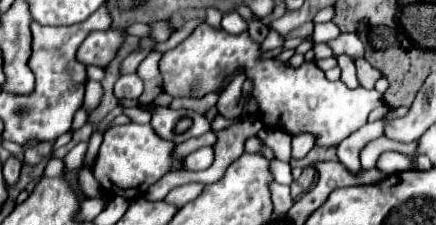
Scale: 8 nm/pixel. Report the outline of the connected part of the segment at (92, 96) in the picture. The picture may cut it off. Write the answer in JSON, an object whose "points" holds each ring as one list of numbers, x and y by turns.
{"points":[[88,81,88,91,84,97,84,111,92,113,94,109,98,109,102,103,102,97,104,97,102,85,98,81]]}

